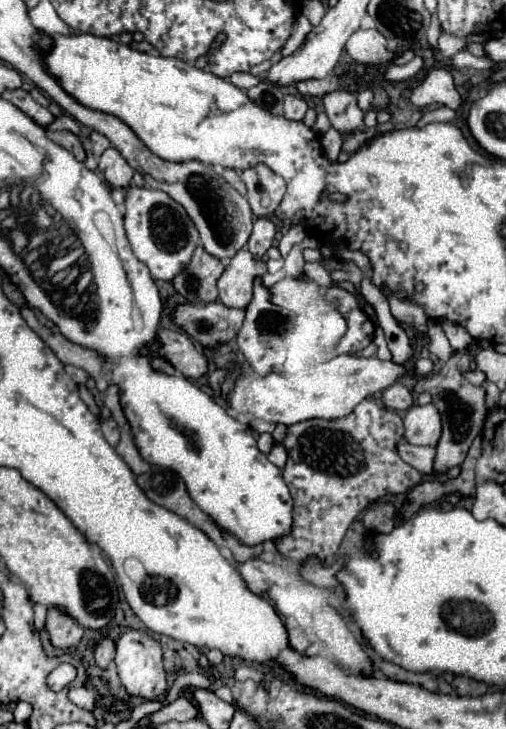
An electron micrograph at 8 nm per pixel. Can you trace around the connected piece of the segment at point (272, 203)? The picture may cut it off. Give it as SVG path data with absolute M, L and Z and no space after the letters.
M263 164L243 170L241 180L247 186L247 200L249 200L251 212L257 218L271 216L285 196L285 180L273 174Z

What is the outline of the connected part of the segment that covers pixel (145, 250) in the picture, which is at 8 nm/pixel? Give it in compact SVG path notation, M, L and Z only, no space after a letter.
M131 186L125 194L125 232L133 254L149 268L155 280L173 280L183 272L199 244L199 232L195 230L191 218L171 196L159 190Z

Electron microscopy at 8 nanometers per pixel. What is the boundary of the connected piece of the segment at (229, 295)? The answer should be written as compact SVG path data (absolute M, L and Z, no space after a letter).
M241 248L225 266L223 276L219 278L219 300L227 308L247 308L251 302L251 286L255 276L263 276L267 266L263 260L253 260L251 252Z

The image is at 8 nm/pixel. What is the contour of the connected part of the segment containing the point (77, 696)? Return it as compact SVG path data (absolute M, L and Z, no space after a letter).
M81 688L81 692L69 692L69 700L75 702L79 708L93 710L95 708L95 690L93 688Z

